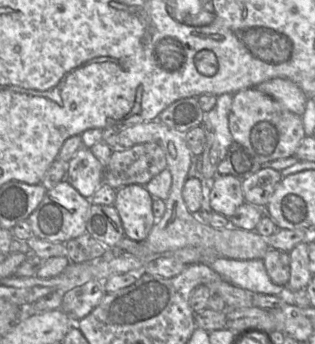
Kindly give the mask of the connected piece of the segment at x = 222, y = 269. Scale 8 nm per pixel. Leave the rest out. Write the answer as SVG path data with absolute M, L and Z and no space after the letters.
M219 258L211 263L210 267L224 280L242 289L253 293L286 296L286 286L271 281L262 259Z

